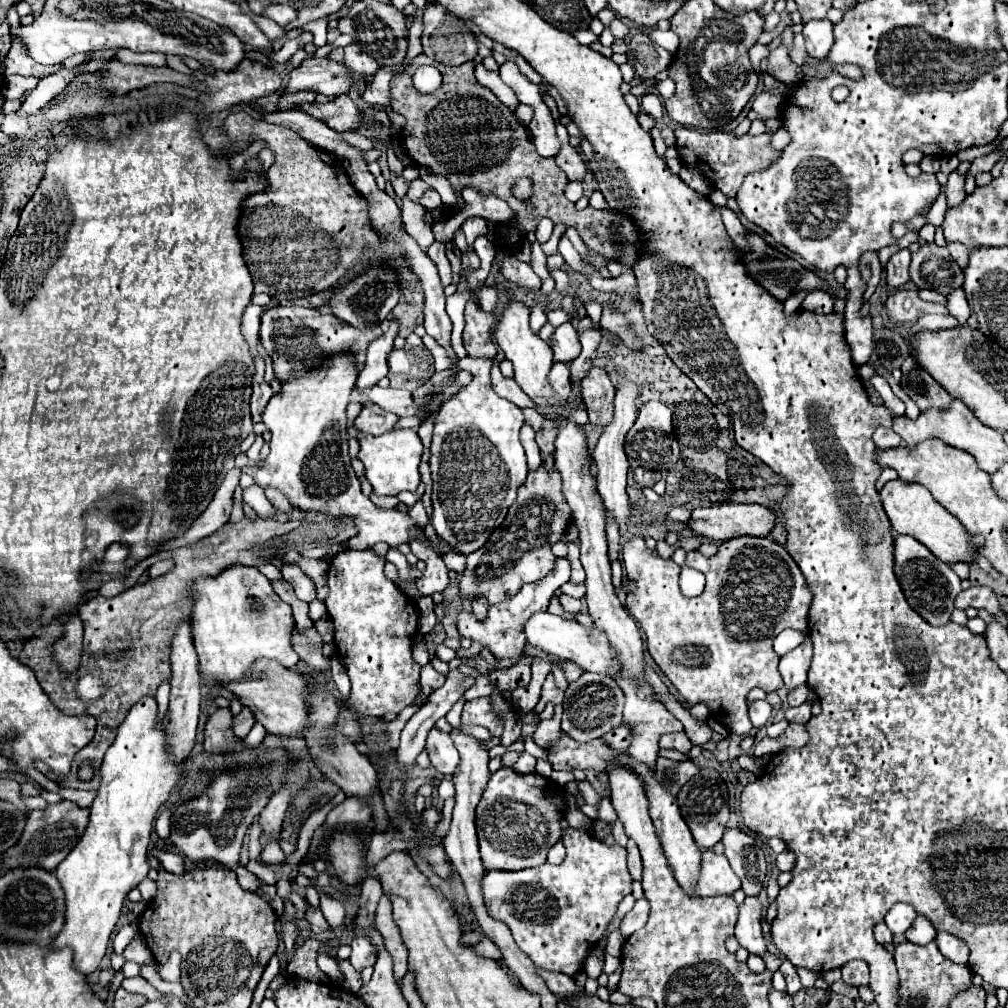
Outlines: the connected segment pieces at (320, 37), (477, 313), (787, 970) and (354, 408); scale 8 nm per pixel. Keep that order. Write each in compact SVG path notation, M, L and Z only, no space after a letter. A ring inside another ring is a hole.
M321 18L305 24L300 29L311 32L313 34L313 42L319 48L327 44L328 22L328 19Z
M474 298L468 300L466 304L466 328L464 328L464 348L468 356L474 358L494 358L496 356L496 346L490 338L490 332L496 324L492 314L482 312Z
M784 960L784 962L782 962L782 966L780 966L780 972L784 974L784 978L786 978L786 984L788 984L786 992L788 992L788 994L796 994L796 992L802 988L796 968L794 968L794 966L792 966L788 960Z
M354 402L349 403L347 406L347 410L346 410L347 417L348 417L347 430L350 433L352 433L352 432L355 434L359 433L359 431L356 430L356 428L354 428L353 421L355 420L356 416L358 416L358 414L362 410L362 408L363 408L362 404L354 403Z

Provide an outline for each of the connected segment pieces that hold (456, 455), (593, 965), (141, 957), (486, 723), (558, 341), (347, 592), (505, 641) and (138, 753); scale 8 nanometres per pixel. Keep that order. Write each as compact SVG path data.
M474 378L450 402L444 402L442 410L436 416L430 448L430 468L434 480L432 526L436 534L444 542L450 542L450 546L454 546L460 554L472 554L474 550L486 544L492 530L500 526L506 518L506 512L516 498L518 486L522 486L522 482L526 480L526 454L518 438L522 424L524 414L518 406L498 396L492 386L486 390L474 390Z
M594 948L588 958L586 958L586 966L584 966L584 972L590 976L590 978L598 978L600 972L604 968L604 952L600 948Z
M136 936L136 938L128 944L128 948L124 950L122 956L124 956L126 960L134 960L134 962L138 962L138 964L154 964L154 958L152 958L150 950L146 948L142 936Z
M476 698L468 700L462 712L462 724L466 726L482 726L492 736L500 736L504 730L504 718L494 712L492 698Z
M566 322L556 328L556 332L548 340L550 348L554 350L554 360L570 364L574 358L578 358L582 346L578 340L578 332L572 322Z
M372 548L354 552L342 550L338 552L328 568L328 586L330 596L326 600L328 616L334 624L334 644L346 666L346 672L352 680L352 692L346 708L356 712L356 716L384 716L386 712L398 714L406 706L414 702L418 696L418 678L420 664L412 660L412 642L418 634L418 610L410 598L406 598L386 576L384 576L386 560L378 556Z
M558 558L556 560L556 570L554 570L554 574L550 574L550 578L542 578L542 582L536 582L536 584L530 584L530 586L522 586L522 590L514 598L508 598L508 600L504 600L500 604L490 606L490 610L488 610L484 620L478 620L472 612L462 610L458 614L458 618L456 618L458 632L464 638L470 638L470 640L486 644L492 650L492 654L496 658L500 658L500 660L504 660L504 658L520 660L522 652L524 652L524 640L526 640L526 636L524 636L526 620L532 614L536 614L538 610L546 610L548 604L550 604L552 594L568 580L570 580L570 562L566 558Z
M150 696L142 698L142 702L128 712L114 744L104 756L100 790L90 806L86 834L56 868L56 876L66 894L66 924L52 946L72 948L76 970L82 974L90 974L100 966L128 892L138 888L148 876L146 846L150 844L152 820L180 780L182 766L166 752L166 732L164 728L154 728L156 716L158 704Z

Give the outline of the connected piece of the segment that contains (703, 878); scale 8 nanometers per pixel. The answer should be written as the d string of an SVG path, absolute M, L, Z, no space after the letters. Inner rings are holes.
M712 850L702 852L700 876L696 882L698 896L730 896L740 888L740 878L732 874L728 858L724 854L714 854Z

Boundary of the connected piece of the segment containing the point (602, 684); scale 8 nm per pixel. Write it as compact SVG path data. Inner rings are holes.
M584 672L578 680L570 682L566 688L562 732L570 734L570 738L574 738L576 742L602 738L606 732L622 724L622 710L624 710L624 694L620 686L608 676Z

